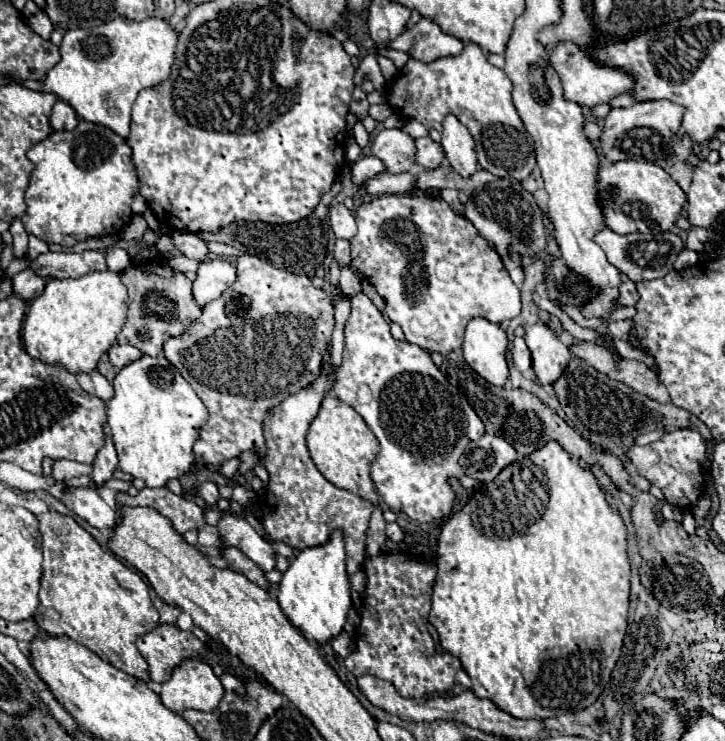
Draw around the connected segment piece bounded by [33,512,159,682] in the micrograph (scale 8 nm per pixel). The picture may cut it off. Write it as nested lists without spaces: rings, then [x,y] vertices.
[[[47,512],[39,514],[37,520],[43,538],[43,576],[39,588],[41,604],[33,616],[37,626],[49,636],[67,636],[77,644],[87,646],[101,660],[109,662],[117,670],[123,670],[147,682],[149,680],[147,662],[137,652],[135,640],[151,632],[159,624],[159,612],[153,608],[153,602],[149,598],[149,586],[145,584],[145,580],[133,568],[127,568],[111,552],[103,550],[99,542],[85,528],[81,528],[71,516],[59,512]]]

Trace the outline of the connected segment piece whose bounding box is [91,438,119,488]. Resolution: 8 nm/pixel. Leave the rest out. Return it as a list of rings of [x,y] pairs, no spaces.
[[[107,438],[105,446],[101,448],[101,452],[97,454],[97,460],[95,460],[95,464],[93,464],[91,480],[93,480],[95,488],[101,488],[107,480],[113,478],[113,472],[117,470],[117,464],[119,464],[117,452],[115,452],[115,448],[113,448],[111,438]]]

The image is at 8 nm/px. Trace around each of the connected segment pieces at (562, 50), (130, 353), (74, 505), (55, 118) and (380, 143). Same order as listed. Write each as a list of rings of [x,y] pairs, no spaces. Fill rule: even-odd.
[[[557,44],[551,54],[549,54],[549,64],[555,68],[555,72],[559,74],[561,86],[563,86],[563,98],[577,102],[579,106],[587,106],[593,108],[597,104],[607,104],[611,98],[629,92],[633,86],[633,80],[629,74],[615,70],[615,68],[605,68],[605,66],[597,66],[585,50],[581,50],[575,44]]]
[[[115,344],[115,346],[109,348],[109,360],[111,360],[111,364],[113,364],[117,370],[121,370],[123,366],[139,360],[141,356],[143,356],[141,350],[137,350],[135,346],[129,346],[129,344],[125,344],[125,346]]]
[[[69,488],[63,492],[63,502],[99,530],[113,530],[121,520],[119,512],[107,506],[95,488]]]
[[[59,100],[53,106],[53,114],[51,114],[51,128],[53,128],[53,132],[71,130],[71,128],[75,128],[77,122],[79,120],[77,120],[77,116],[75,116],[75,112],[73,112],[73,108],[69,104]]]
[[[381,130],[371,140],[371,156],[385,164],[385,172],[407,172],[415,164],[415,144],[403,130]]]

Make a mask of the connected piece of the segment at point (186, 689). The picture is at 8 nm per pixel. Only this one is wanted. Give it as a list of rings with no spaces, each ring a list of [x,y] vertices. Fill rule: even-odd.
[[[189,658],[183,660],[175,670],[169,682],[163,684],[161,700],[163,704],[181,714],[187,708],[211,712],[217,708],[225,688],[219,678],[213,674],[211,666],[203,660]]]

